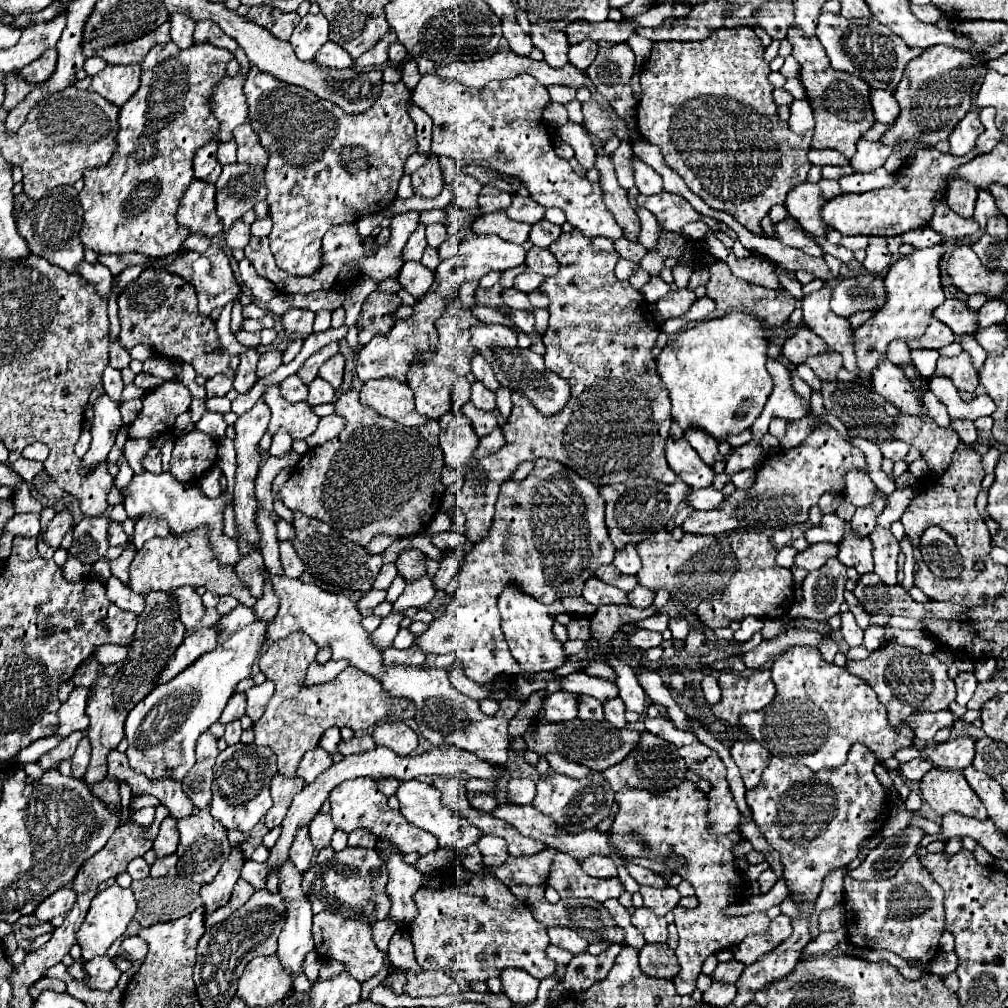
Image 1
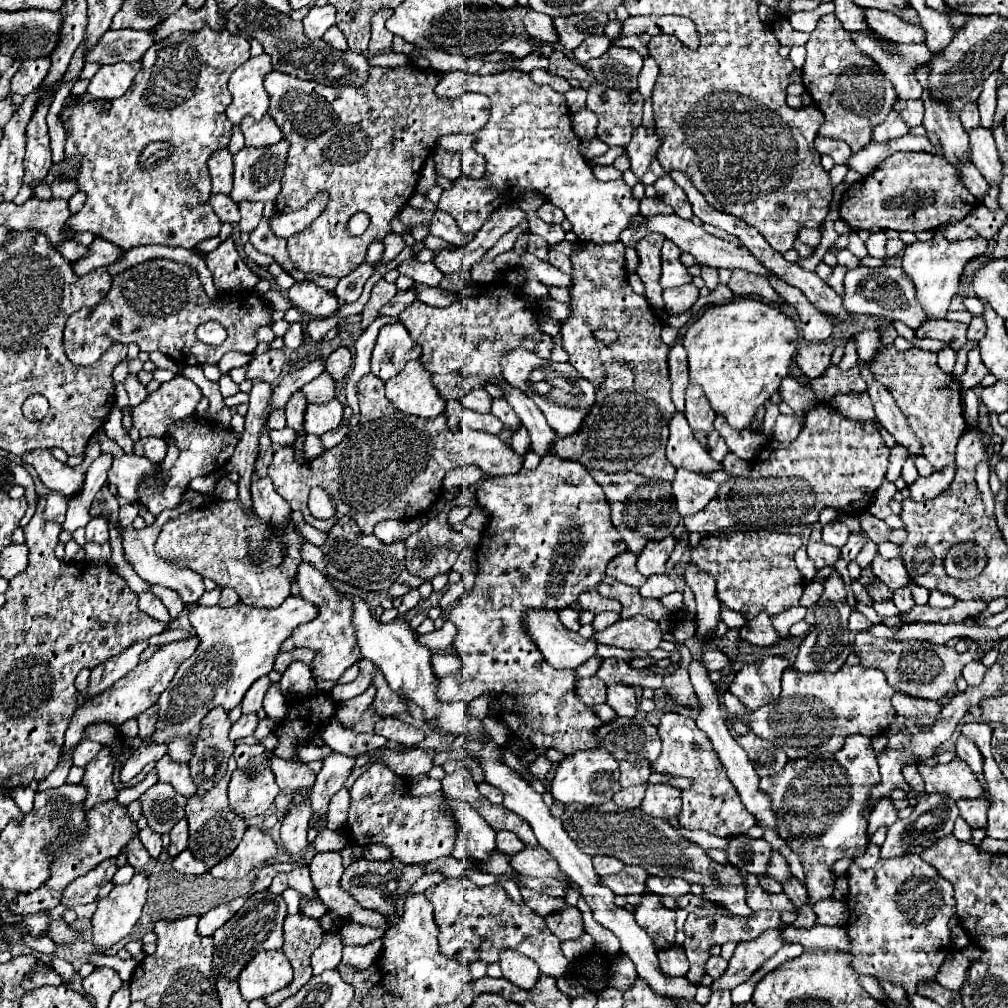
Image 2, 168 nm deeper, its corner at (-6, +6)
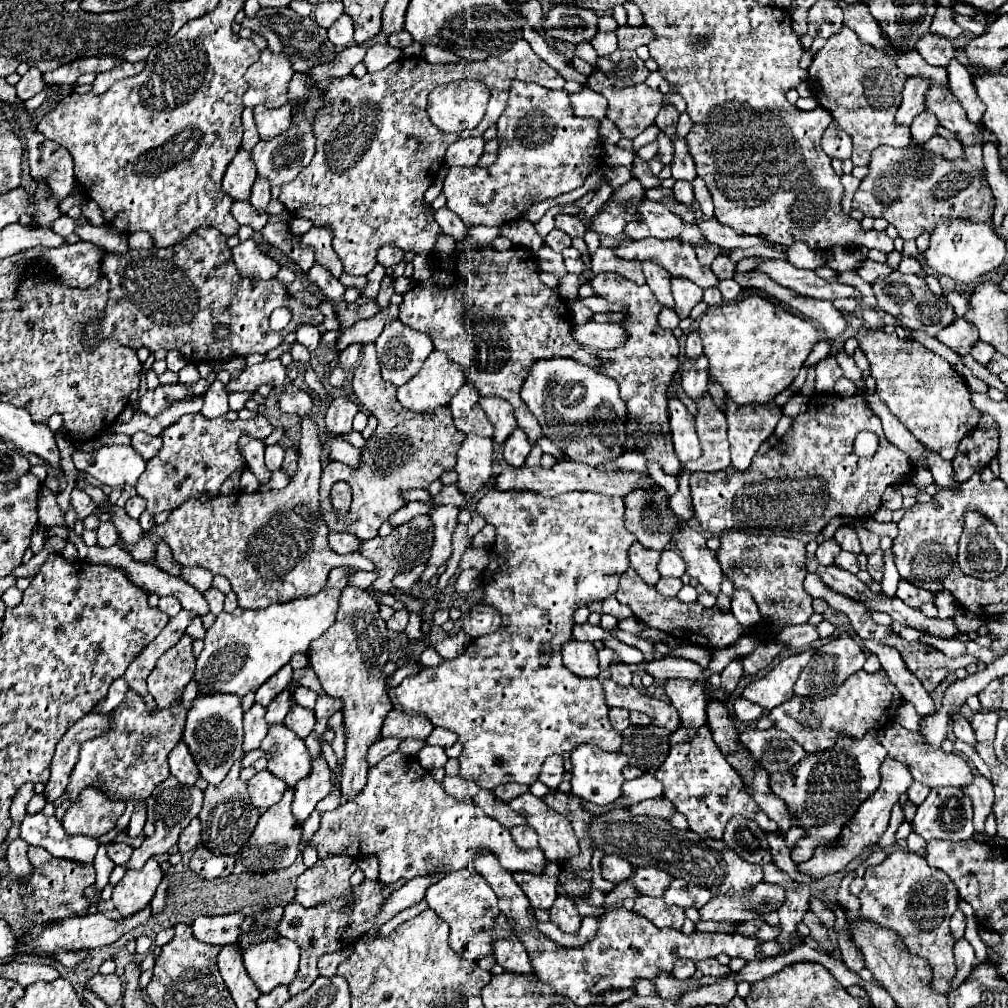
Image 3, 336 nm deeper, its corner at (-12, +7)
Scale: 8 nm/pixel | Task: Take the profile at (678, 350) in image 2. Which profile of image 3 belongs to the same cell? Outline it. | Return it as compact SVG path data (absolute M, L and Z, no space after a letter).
M690 331L688 339L686 339L686 359L694 361L700 355L702 355L702 339L700 339L698 331Z

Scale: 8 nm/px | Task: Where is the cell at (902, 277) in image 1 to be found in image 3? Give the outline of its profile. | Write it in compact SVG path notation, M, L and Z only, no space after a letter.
M946 221L932 231L930 247L922 253L924 261L938 273L946 275L958 285L974 283L978 277L994 271L1004 261L1004 241L992 231L990 223L970 223L970 221Z

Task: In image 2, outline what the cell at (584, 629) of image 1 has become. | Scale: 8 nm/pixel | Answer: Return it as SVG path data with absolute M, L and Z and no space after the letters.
M600 612L600 614L596 614L592 626L594 626L594 630L604 630L604 628L612 626L612 624L618 622L618 620L620 620L620 614L614 614L614 612Z

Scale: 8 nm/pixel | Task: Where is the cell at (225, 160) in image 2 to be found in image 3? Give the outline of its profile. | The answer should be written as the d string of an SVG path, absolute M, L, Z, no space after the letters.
M240 149L224 173L222 191L228 193L232 199L246 201L250 197L254 181L256 181L256 169L250 159L250 153Z

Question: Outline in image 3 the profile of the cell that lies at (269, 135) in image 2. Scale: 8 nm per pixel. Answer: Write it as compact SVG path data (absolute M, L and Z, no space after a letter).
M258 105L254 107L254 121L258 127L260 139L268 141L270 137L284 133L290 127L290 121L292 121L290 105L282 105L278 109L268 109L264 105Z

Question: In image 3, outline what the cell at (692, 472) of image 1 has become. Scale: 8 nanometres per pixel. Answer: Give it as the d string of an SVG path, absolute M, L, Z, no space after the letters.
M672 397L668 401L668 413L670 413L670 431L672 431L674 451L680 459L680 465L684 467L688 461L700 457L700 443L694 429L694 417L688 413L688 409L678 397Z

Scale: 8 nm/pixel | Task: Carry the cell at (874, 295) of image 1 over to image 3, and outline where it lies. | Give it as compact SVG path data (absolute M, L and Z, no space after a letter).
M892 271L886 277L878 277L872 283L872 291L876 295L878 301L878 309L884 313L894 315L896 319L900 319L904 323L904 327L914 329L914 331L924 331L932 337L936 337L936 331L950 325L950 321L954 321L954 311L948 305L948 301L944 297L936 297L924 283L922 277L918 275L902 275L898 271Z

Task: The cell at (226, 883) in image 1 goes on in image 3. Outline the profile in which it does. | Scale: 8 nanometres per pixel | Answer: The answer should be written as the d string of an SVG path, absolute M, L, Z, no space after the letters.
M286 789L284 797L280 803L272 805L258 821L256 829L252 831L248 843L236 853L236 863L234 863L234 873L268 873L268 871L276 871L276 869L284 869L288 865L294 863L296 855L298 855L298 843L300 843L300 835L302 835L302 827L296 823L296 819L290 813L290 803L292 803L294 791Z

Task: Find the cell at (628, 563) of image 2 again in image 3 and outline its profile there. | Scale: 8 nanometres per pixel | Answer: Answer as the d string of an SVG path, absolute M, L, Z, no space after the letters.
M634 543L628 551L628 559L630 559L630 567L638 573L638 577L642 577L642 581L646 581L648 585L656 585L660 579L660 573L656 571L656 563L658 563L660 553L642 547L640 543Z

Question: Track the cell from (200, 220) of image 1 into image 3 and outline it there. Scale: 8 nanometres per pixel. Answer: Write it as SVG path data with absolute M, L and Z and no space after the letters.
M234 201L232 203L232 217L240 225L248 225L254 231L262 231L262 227L266 225L266 213L254 211L254 207L248 205L248 201Z

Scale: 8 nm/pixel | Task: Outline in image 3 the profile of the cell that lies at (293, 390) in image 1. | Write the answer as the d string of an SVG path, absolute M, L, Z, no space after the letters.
M310 415L300 417L300 443L298 443L298 471L294 475L294 481L288 483L288 487L280 491L264 491L264 493L242 493L234 491L230 495L218 495L210 499L208 503L200 503L198 499L186 501L180 507L176 507L168 521L162 527L154 527L146 533L138 543L124 545L122 540L118 544L122 549L131 554L135 561L148 564L151 558L151 549L155 549L154 539L164 539L172 555L178 563L184 567L204 567L212 571L214 575L224 575L232 583L232 591L238 595L238 605L242 609L258 609L268 607L272 603L286 603L294 601L298 597L308 597L314 591L318 591L332 567L354 567L354 569L366 569L372 571L374 565L368 559L348 559L348 555L338 555L328 547L328 527L320 517L318 509L318 489L320 489L320 463L322 455L322 443L318 435L318 425Z

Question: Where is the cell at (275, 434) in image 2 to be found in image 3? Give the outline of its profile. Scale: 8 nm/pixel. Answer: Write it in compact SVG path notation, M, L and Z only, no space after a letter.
M202 413L180 417L174 425L166 427L162 433L164 445L162 449L148 461L146 471L136 483L136 491L140 497L148 501L146 511L158 515L160 511L172 511L188 499L198 499L202 491L218 493L220 485L240 467L244 467L242 453L238 453L238 441L242 435L254 439L266 439L274 427L268 419L258 413L248 421L226 421L224 417L206 419Z

